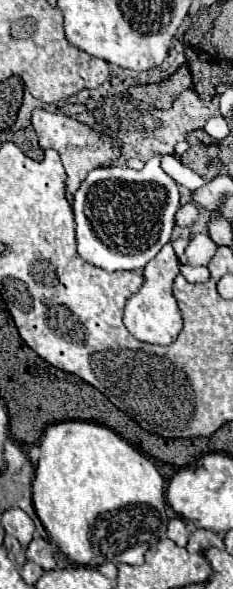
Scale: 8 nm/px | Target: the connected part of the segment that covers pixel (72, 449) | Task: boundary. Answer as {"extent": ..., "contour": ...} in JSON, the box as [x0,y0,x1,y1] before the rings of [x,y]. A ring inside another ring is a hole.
{"extent":[32,420,167,566],"contour":[[[83,420],[51,424],[45,430],[39,448],[41,458],[32,481],[33,506],[59,550],[69,560],[83,566],[99,566],[107,560],[113,564],[143,564],[143,554],[165,538],[167,530],[165,482],[154,462],[117,436],[111,428]]]}

